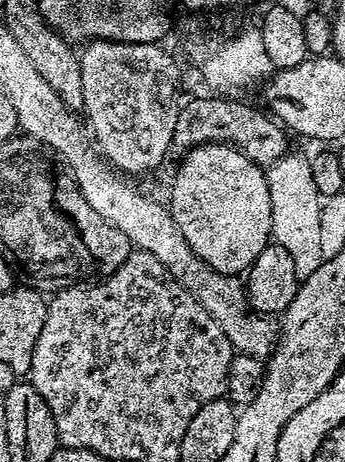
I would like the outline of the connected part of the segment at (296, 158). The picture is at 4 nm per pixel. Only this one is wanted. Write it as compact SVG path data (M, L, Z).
M294 152L285 153L282 159L271 164L265 171L267 186L270 191L271 208L271 228L272 237L275 243L278 243L294 261L294 270L297 281L305 280L318 270L321 265L322 256L320 252L320 214L322 198L314 186L314 178L311 177L310 158L307 155L294 154Z

